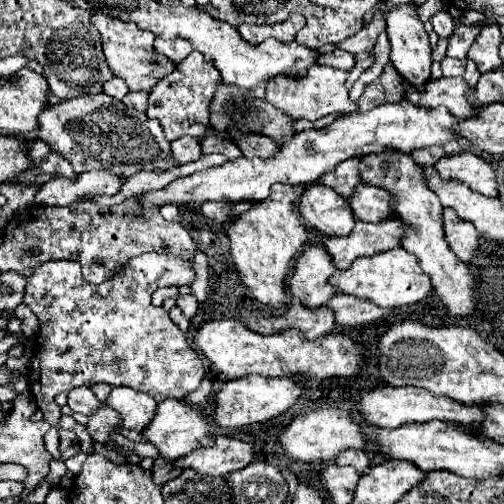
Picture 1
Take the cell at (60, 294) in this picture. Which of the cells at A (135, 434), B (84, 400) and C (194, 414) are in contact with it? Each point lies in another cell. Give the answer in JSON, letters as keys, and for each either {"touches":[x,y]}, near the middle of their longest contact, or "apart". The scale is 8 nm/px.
{"A":{"touches":[138,391]},"B":{"touches":[78,386]},"C":{"touches":[169,398]}}

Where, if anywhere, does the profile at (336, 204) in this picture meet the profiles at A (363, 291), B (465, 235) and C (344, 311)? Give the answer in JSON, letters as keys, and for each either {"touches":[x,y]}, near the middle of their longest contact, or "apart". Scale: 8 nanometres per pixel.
{"A":"apart","B":"apart","C":"apart"}

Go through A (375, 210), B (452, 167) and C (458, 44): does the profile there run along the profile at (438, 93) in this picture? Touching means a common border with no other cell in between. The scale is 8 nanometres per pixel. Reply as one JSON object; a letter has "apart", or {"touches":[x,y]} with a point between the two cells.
{"A":"apart","B":"apart","C":"apart"}

